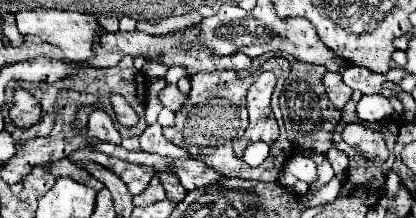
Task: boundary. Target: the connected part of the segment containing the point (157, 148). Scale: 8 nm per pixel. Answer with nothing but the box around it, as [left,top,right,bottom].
[140,123,190,157]

